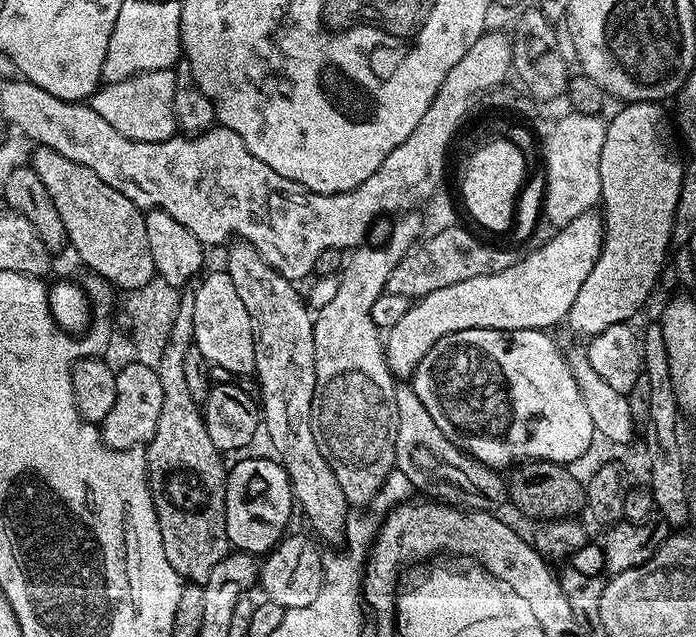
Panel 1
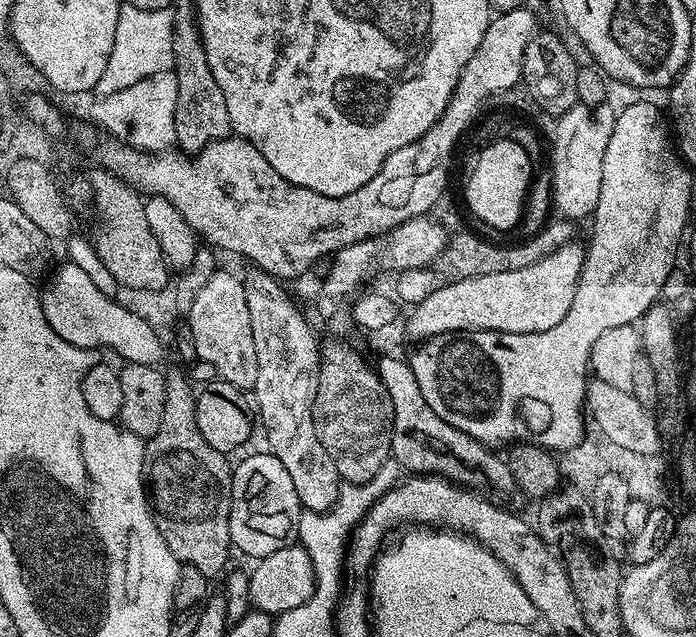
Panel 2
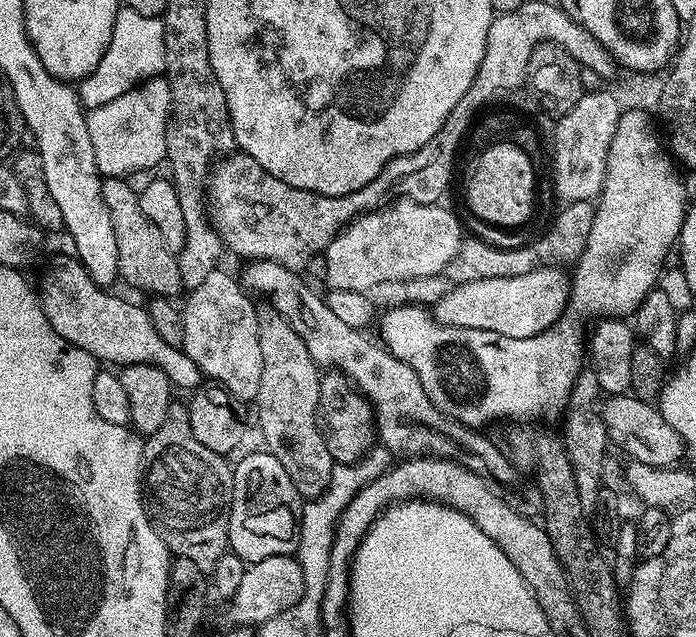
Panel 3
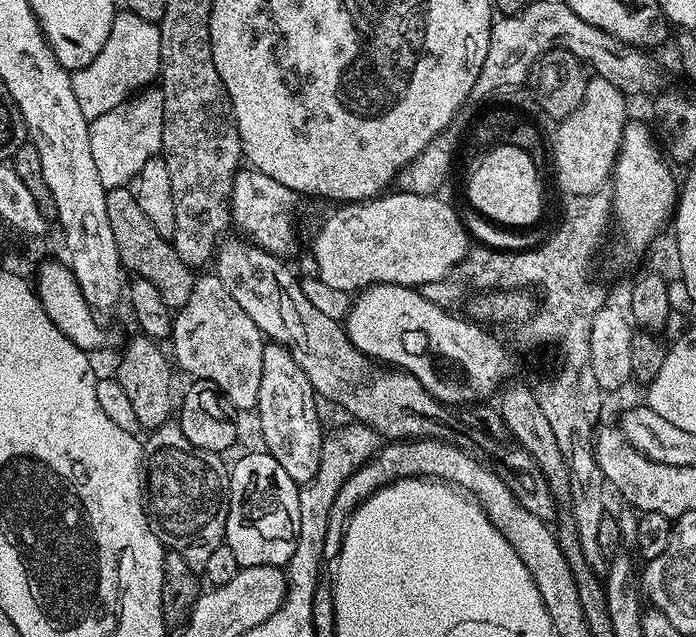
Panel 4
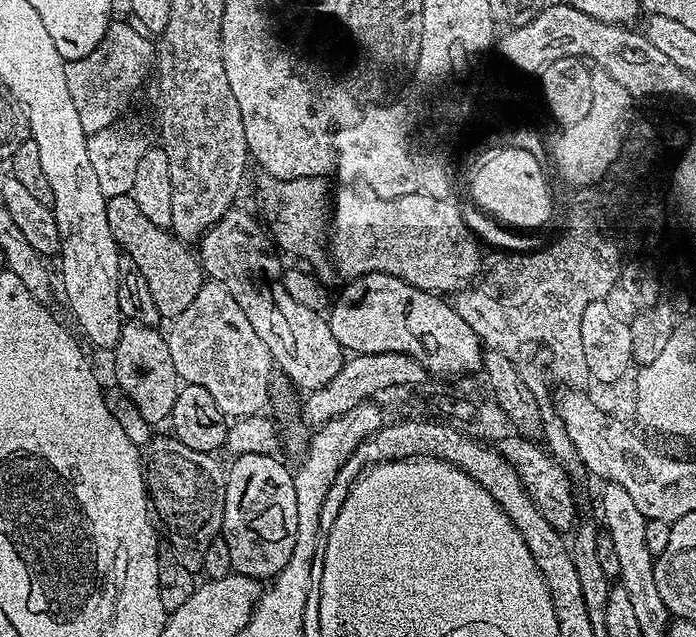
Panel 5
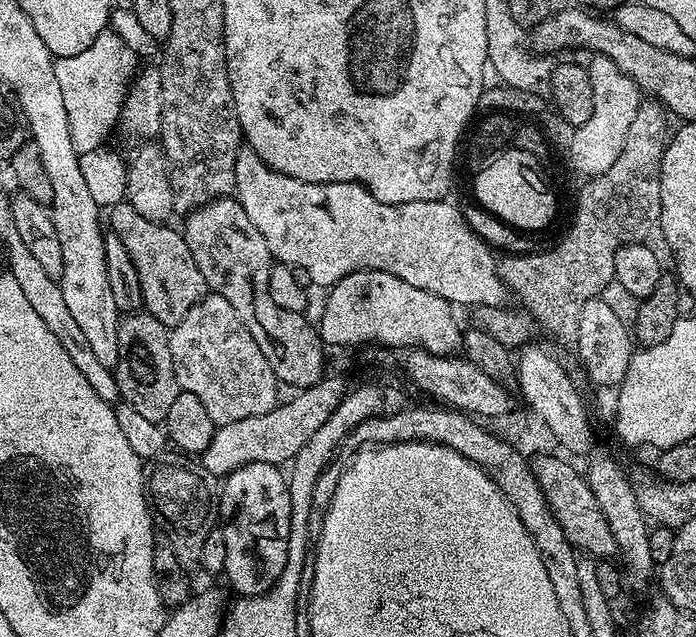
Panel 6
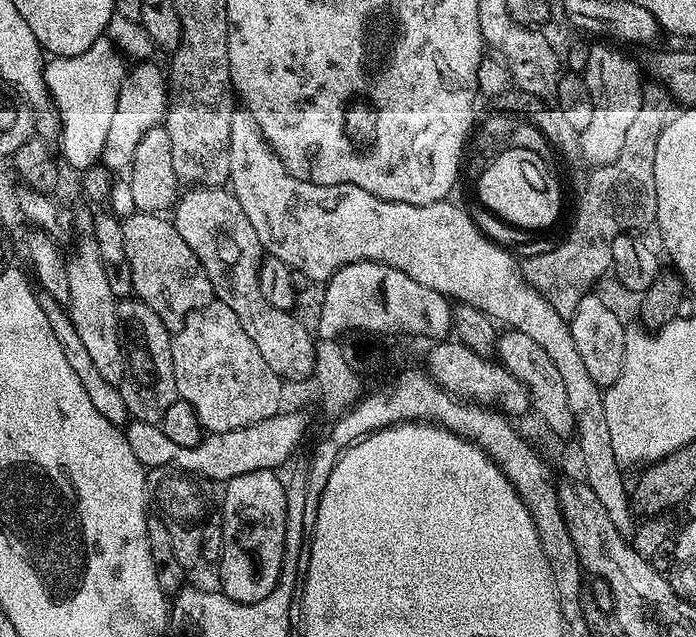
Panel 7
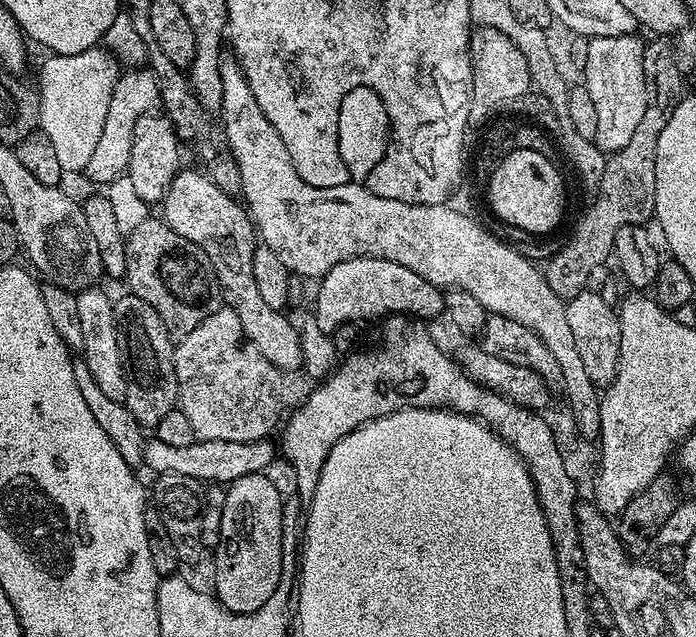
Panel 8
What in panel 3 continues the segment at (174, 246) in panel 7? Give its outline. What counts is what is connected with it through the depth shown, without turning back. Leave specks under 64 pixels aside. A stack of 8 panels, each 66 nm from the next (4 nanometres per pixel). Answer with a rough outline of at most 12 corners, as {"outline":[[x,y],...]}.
{"outline":[[124,178],[102,184],[119,279],[153,297],[182,292],[177,253]]}

